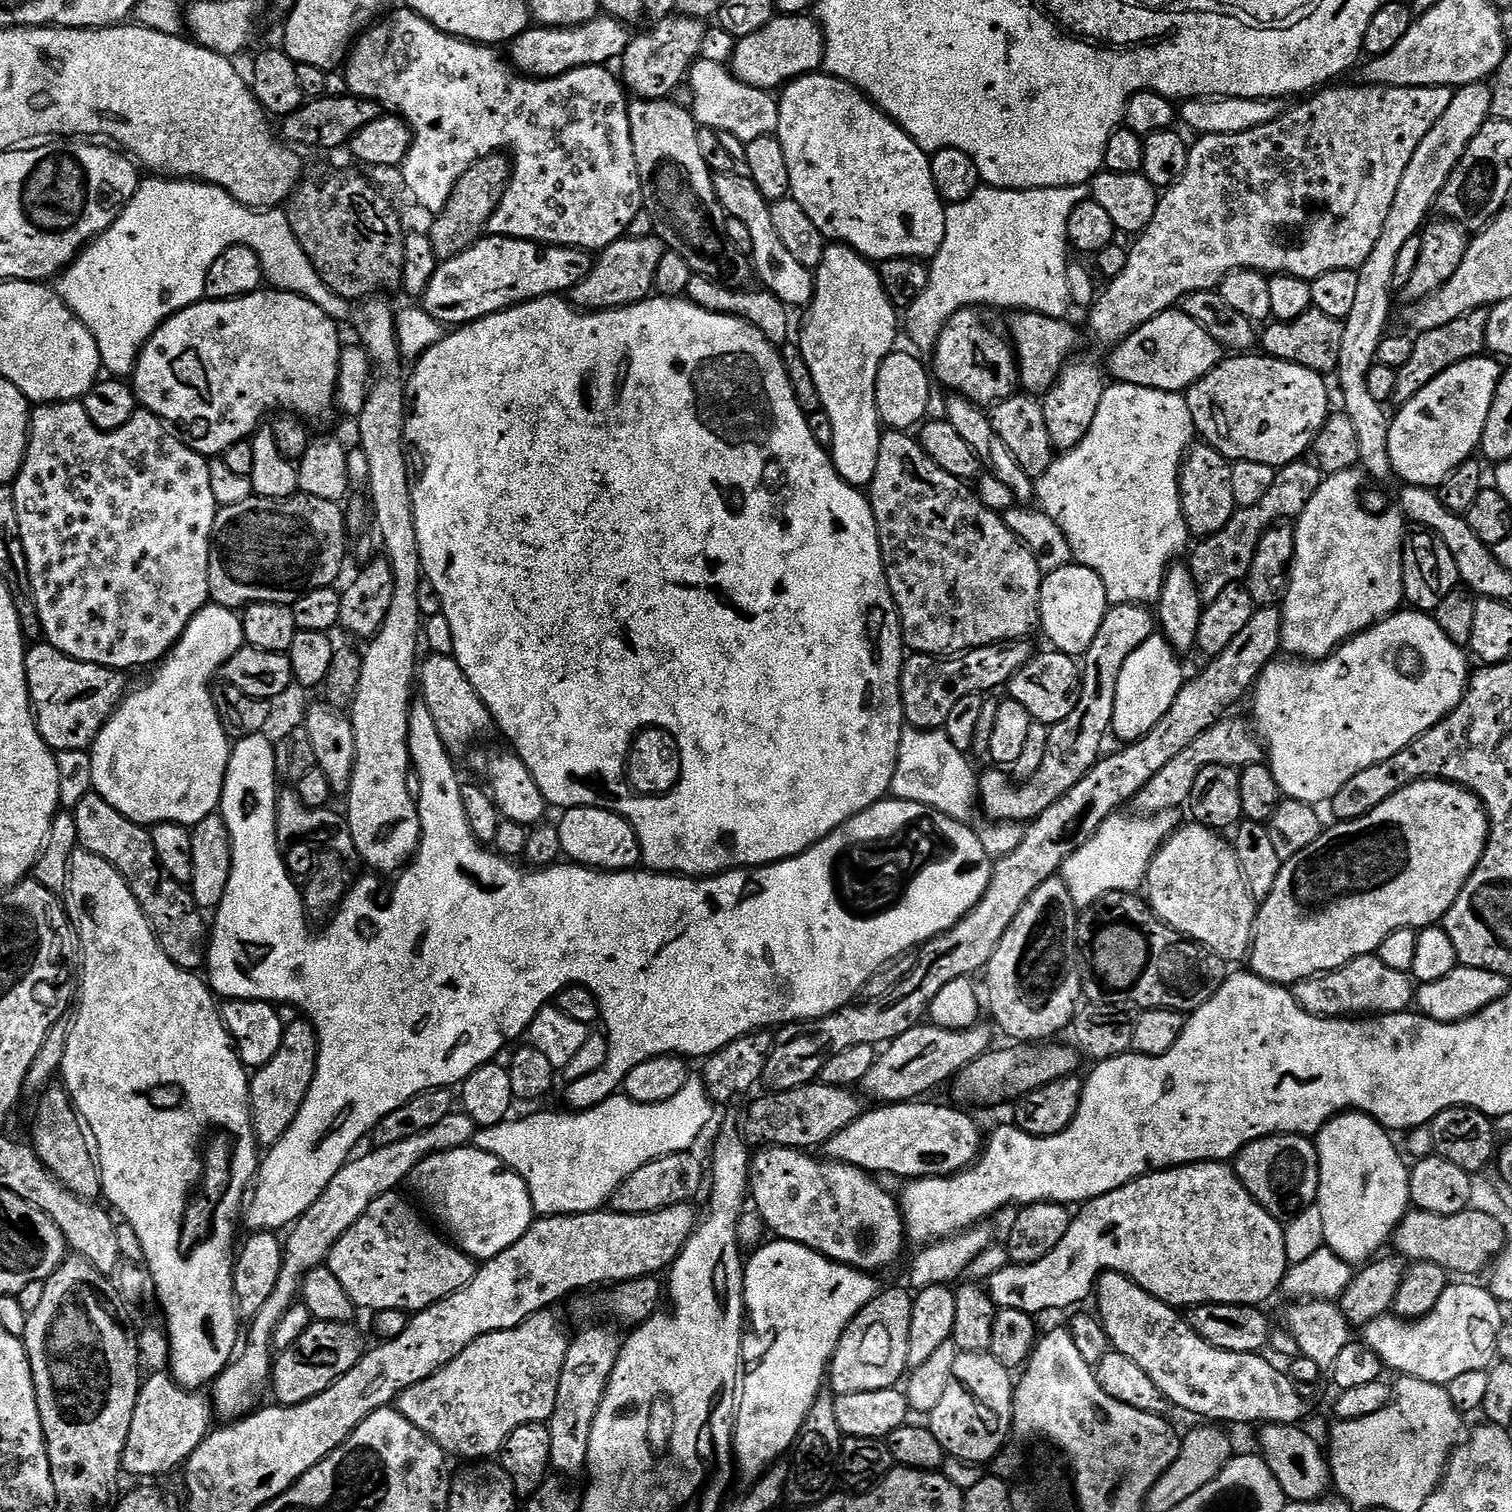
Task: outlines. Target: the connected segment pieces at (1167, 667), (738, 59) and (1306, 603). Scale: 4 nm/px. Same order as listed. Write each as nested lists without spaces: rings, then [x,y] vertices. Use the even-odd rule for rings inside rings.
[[[1154,634],[1149,640],[1142,642],[1142,646],[1138,646],[1138,650],[1134,650],[1134,654],[1126,658],[1122,666],[1122,674],[1118,674],[1118,690],[1114,698],[1114,718],[1110,729],[1113,737],[1116,735],[1118,739],[1124,740],[1120,742],[1141,740],[1159,722],[1162,714],[1170,710],[1174,698],[1178,698],[1181,688],[1186,683],[1186,675],[1184,676],[1183,670],[1180,669],[1179,659],[1181,660],[1181,657],[1176,650],[1172,649],[1160,634]]]
[[[811,15],[772,17],[758,34],[750,34],[736,41],[730,71],[737,79],[751,87],[780,90],[800,76],[811,76],[821,71],[824,63],[824,31]]]
[[[1359,467],[1347,468],[1333,476],[1325,475],[1306,510],[1294,521],[1294,558],[1288,574],[1288,591],[1280,608],[1281,649],[1289,657],[1305,662],[1325,660],[1340,645],[1359,632],[1373,628],[1387,616],[1401,611],[1404,599],[1404,538],[1406,521],[1403,515],[1375,516],[1362,510],[1360,494],[1366,487]],[[1300,616],[1328,616],[1328,620],[1300,620]]]

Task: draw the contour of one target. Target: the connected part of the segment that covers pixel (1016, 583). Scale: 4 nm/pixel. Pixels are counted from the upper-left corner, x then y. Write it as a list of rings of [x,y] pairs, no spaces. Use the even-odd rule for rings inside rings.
[[[888,430],[881,435],[880,445],[878,446],[878,470],[874,470],[874,478],[870,485],[870,503],[872,506],[872,513],[876,519],[876,529],[878,530],[878,538],[880,539],[880,552],[884,556],[884,574],[888,578],[888,588],[892,592],[892,601],[896,604],[896,610],[900,614],[900,626],[904,629],[904,642],[905,645],[913,653],[923,654],[925,656],[934,656],[937,658],[947,658],[957,655],[961,652],[968,652],[971,648],[981,648],[987,644],[997,644],[1003,640],[1027,640],[1033,634],[1032,631],[1037,631],[1040,628],[1040,582],[1042,573],[1038,562],[1034,558],[1034,554],[1030,554],[1030,550],[1026,545],[1021,544],[1020,540],[1008,529],[1003,515],[999,512],[991,512],[986,506],[982,506],[982,502],[977,498],[975,491],[965,481],[959,480],[956,476],[946,474],[946,470],[942,470],[939,466],[932,461],[931,458],[921,450],[919,443],[915,439],[912,440],[907,431],[904,430]]]

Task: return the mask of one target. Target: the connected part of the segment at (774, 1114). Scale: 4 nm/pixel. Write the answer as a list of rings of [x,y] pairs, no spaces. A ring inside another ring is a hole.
[[[819,1082],[804,1084],[800,1088],[791,1088],[785,1092],[768,1092],[761,1100],[756,1100],[749,1106],[748,1113],[744,1116],[744,1124],[742,1123],[742,1135],[745,1141],[752,1146],[775,1146],[797,1150],[819,1149],[834,1134],[838,1134],[838,1130],[850,1126],[850,1122],[854,1122],[860,1116],[861,1097],[859,1095],[856,1097],[854,1093],[855,1091],[846,1088],[835,1088]]]

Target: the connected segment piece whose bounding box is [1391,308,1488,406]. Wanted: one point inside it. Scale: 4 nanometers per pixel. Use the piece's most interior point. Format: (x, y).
(1435, 351)

